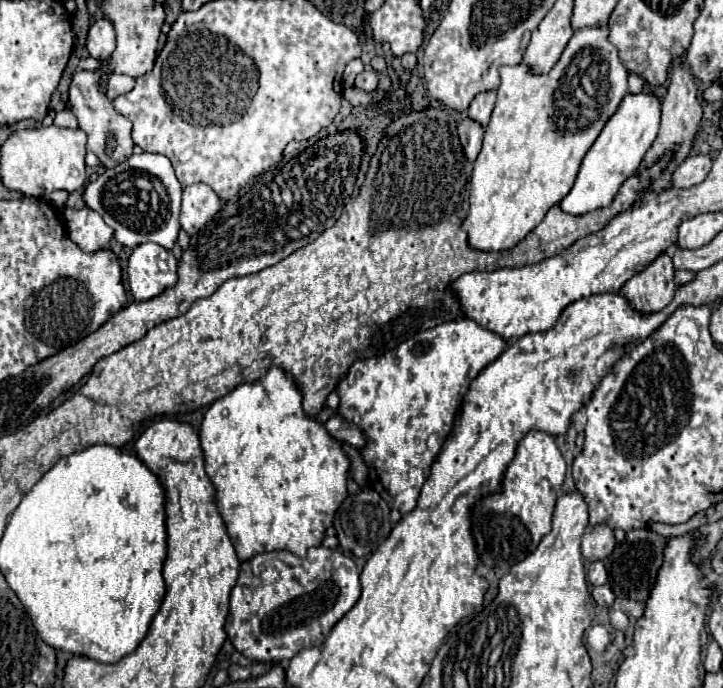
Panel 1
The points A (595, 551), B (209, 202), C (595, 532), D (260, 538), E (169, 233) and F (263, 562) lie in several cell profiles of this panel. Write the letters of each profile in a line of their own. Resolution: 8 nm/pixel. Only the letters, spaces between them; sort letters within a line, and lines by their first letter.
A C
B
D
E
F

